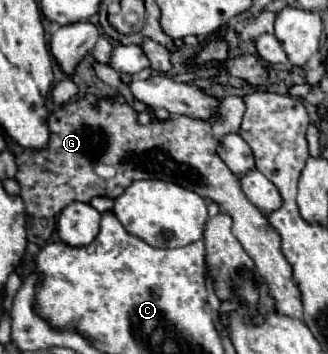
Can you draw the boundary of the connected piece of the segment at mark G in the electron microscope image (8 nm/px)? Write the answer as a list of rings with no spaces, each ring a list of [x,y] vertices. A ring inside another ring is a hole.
[[[87,94],[81,100],[65,102],[49,116],[49,146],[41,152],[25,150],[17,156],[17,176],[21,182],[21,198],[27,212],[27,240],[45,246],[51,236],[51,224],[57,214],[71,202],[87,202],[95,196],[117,198],[135,180],[157,178],[181,184],[203,198],[217,202],[223,212],[233,218],[233,234],[243,250],[255,262],[259,278],[263,278],[269,294],[275,300],[275,310],[291,318],[303,318],[299,306],[299,290],[291,282],[291,266],[279,250],[279,234],[267,226],[267,218],[247,202],[239,178],[215,154],[219,138],[227,132],[237,132],[245,106],[241,96],[223,96],[215,110],[221,120],[197,120],[189,116],[171,114],[167,120],[139,124],[137,112],[129,104],[119,104],[113,98],[99,98]],[[95,164],[109,164],[117,174],[109,180],[99,178],[93,170]]]

